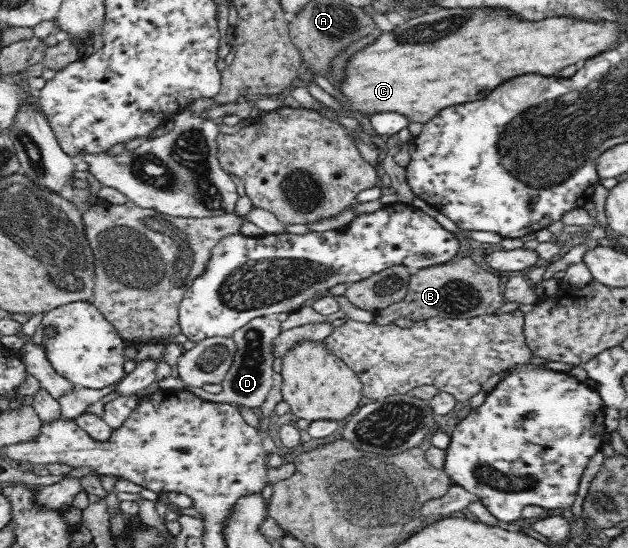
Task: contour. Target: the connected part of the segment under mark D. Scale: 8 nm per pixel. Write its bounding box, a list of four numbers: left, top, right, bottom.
[190,316,281,408]

